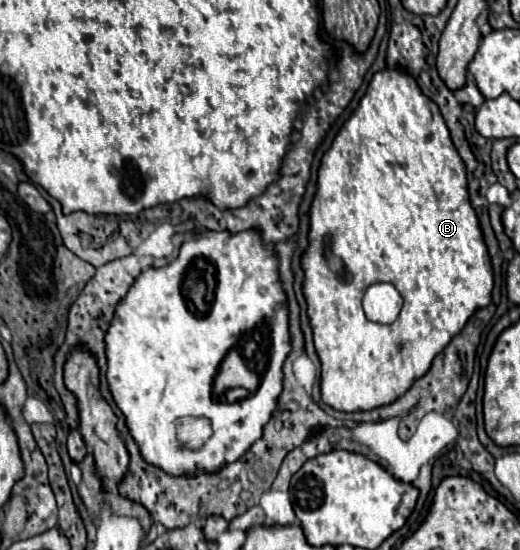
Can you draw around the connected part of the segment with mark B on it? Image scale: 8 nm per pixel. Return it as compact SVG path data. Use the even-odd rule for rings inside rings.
M405 70L377 72L367 88L365 98L361 100L359 108L347 120L347 124L337 134L333 146L323 156L323 162L319 168L319 180L317 180L317 194L315 194L313 204L311 204L309 250L303 256L305 298L307 298L309 318L311 318L311 326L313 326L313 336L315 336L315 350L317 350L319 360L321 360L321 394L323 394L323 402L327 406L341 410L341 412L359 412L359 410L373 410L373 408L395 402L395 398L399 398L399 394L405 394L413 386L415 380L419 380L423 374L427 374L433 358L449 344L449 340L455 334L459 334L463 330L467 320L477 310L489 306L491 290L493 290L493 266L491 266L491 256L487 252L487 246L483 242L483 232L479 228L477 214L469 202L465 174L467 172L465 172L463 160L459 158L459 154L449 138L449 130L441 118L437 104L421 94L419 86ZM377 282L393 284L403 298L401 314L393 324L371 322L371 320L367 320L363 308L361 308L361 300L363 300L365 290Z

